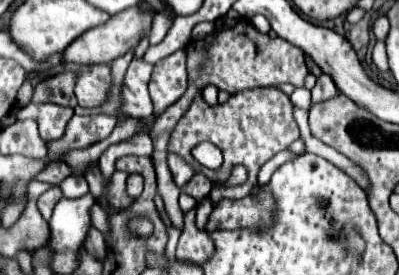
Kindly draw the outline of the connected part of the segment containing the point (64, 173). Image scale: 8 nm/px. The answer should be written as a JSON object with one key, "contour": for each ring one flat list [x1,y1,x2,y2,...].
{"contour":[[52,161,52,165,48,165,48,169,44,169,44,173,40,173,36,179,50,185,60,185,72,173,74,169,66,161]]}

